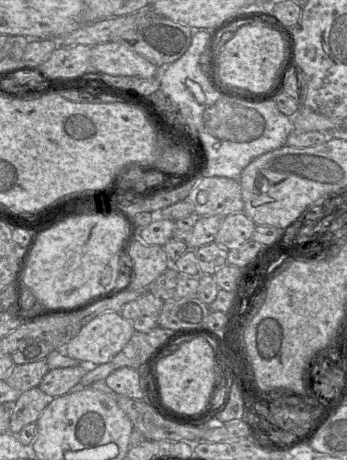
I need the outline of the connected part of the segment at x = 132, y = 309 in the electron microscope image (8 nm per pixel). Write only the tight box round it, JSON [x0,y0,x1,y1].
[120,292,164,332]

